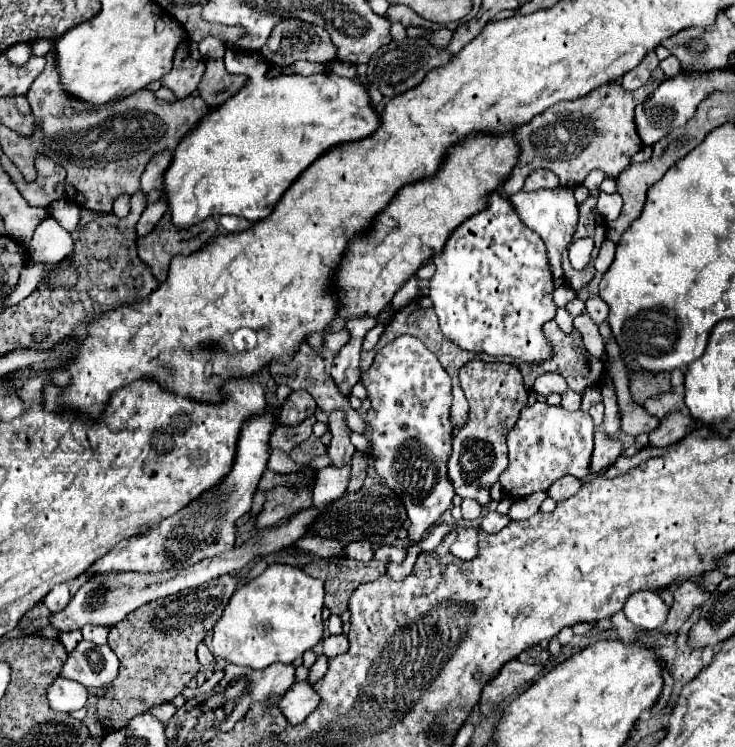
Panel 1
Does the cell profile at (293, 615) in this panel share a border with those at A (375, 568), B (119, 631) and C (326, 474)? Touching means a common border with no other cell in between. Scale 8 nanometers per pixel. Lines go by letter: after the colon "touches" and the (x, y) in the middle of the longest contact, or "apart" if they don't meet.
A: touches (312, 575)
B: touches (219, 618)
C: apart

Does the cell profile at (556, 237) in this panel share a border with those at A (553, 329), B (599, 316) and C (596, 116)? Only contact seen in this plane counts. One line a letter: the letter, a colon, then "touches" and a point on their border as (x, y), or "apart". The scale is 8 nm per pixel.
A: apart
B: apart
C: touches (567, 186)

